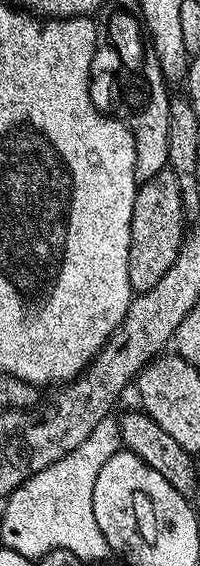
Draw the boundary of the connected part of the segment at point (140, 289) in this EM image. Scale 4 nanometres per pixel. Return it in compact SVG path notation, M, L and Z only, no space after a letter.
M162 170L153 176L153 180L138 183L133 200L129 240L129 284L135 294L143 294L153 288L160 282L161 276L173 268L173 260L177 260L184 233L181 188L172 170Z

